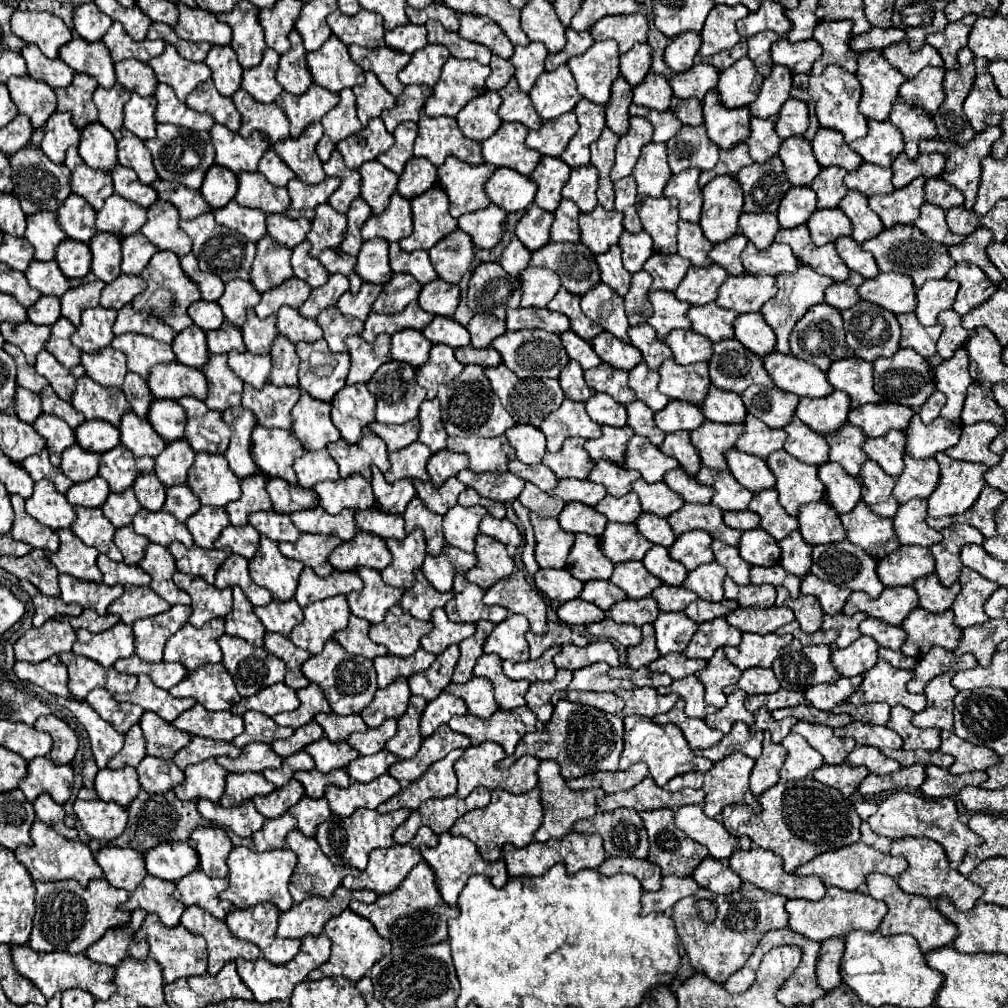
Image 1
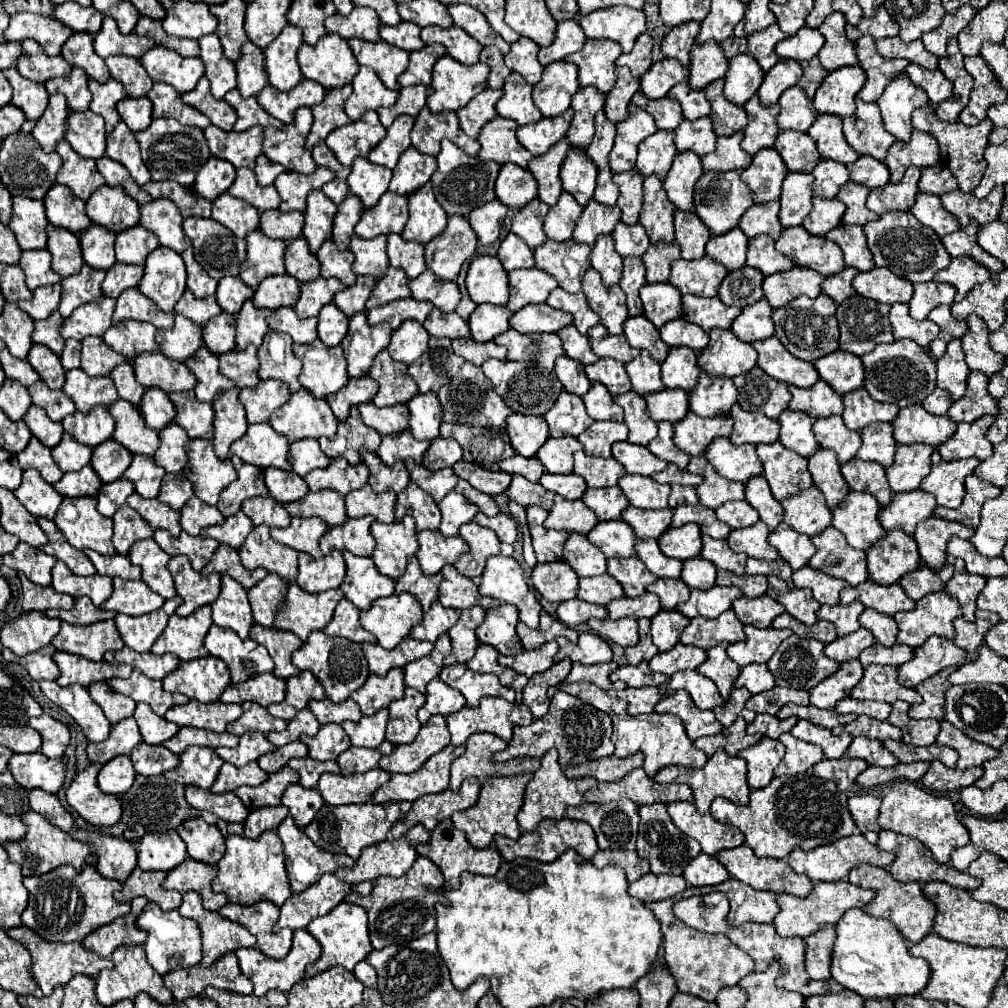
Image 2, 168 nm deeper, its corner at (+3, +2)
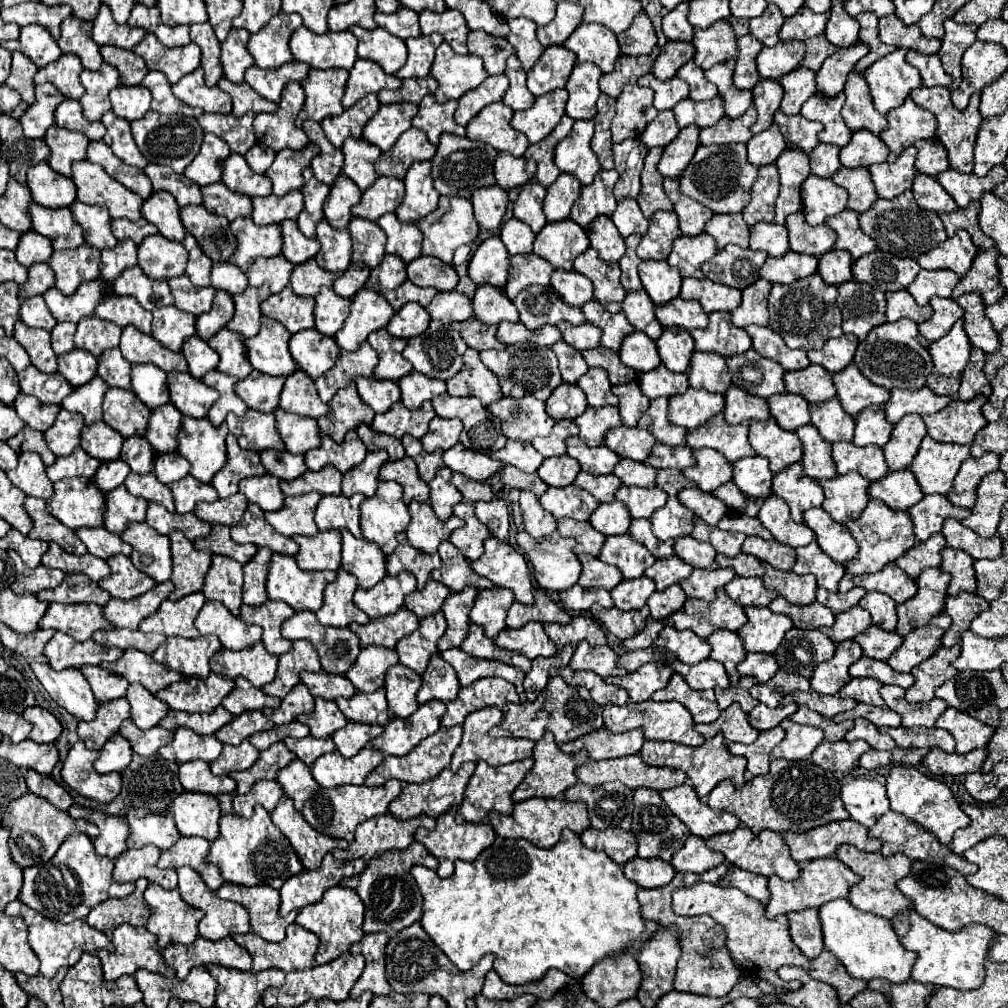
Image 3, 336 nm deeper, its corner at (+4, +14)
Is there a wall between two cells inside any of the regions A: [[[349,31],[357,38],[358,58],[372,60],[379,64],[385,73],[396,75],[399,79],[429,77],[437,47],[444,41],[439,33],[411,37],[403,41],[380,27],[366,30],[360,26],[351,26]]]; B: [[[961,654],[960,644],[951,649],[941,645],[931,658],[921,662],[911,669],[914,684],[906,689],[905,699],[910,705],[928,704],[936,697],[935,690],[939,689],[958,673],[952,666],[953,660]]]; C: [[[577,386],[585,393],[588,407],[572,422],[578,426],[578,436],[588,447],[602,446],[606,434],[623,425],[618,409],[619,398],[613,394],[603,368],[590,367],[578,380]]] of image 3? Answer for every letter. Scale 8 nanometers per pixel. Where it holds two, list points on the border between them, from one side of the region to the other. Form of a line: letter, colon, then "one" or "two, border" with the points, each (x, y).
A: two, border (404, 40), (407, 55), (396, 74)
B: one
C: two, border (588, 406), (602, 407), (604, 405), (613, 405), (617, 407)

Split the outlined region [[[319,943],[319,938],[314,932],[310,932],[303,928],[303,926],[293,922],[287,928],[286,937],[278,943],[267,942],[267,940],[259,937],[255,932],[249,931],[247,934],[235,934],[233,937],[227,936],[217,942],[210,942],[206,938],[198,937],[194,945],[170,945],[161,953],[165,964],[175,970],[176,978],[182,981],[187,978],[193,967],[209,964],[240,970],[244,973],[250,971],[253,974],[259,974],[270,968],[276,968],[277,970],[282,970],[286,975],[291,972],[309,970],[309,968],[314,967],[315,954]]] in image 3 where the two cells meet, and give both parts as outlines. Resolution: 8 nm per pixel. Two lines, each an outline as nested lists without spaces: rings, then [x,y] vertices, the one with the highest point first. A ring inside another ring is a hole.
[[[296,922],[289,924],[286,937],[278,943],[267,942],[267,940],[259,937],[253,931],[249,931],[247,934],[235,934],[233,941],[249,952],[252,958],[251,973],[259,974],[270,968],[276,968],[277,970],[282,970],[285,975],[295,971],[309,970],[309,968],[314,967],[315,954],[320,943],[314,932],[299,926]]]
[[[232,936],[217,942],[198,937],[194,945],[170,945],[162,951],[162,958],[169,968],[175,970],[178,980],[185,980],[193,967],[215,964],[247,973],[252,967],[252,958]]]

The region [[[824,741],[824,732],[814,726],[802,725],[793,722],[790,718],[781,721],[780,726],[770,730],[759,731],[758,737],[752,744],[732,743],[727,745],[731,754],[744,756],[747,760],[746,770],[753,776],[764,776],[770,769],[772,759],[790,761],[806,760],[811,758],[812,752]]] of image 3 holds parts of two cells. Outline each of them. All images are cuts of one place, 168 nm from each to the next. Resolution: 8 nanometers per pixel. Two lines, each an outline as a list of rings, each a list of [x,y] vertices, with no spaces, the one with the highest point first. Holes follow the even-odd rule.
[[[790,718],[782,720],[780,725],[785,730],[785,736],[773,748],[772,759],[806,760],[824,741],[824,732],[820,728],[797,724]]]
[[[776,726],[770,730],[759,731],[758,737],[752,744],[732,743],[727,745],[731,754],[744,756],[747,760],[746,770],[753,776],[764,776],[770,769],[773,748],[783,740],[785,730]]]

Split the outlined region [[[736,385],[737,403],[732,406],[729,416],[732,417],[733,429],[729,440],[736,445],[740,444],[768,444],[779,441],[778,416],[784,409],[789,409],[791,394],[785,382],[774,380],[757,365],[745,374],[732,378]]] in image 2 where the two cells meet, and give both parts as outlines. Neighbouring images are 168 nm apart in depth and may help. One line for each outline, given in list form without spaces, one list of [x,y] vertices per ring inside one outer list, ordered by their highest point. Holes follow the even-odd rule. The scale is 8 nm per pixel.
[[[757,365],[731,380],[738,391],[737,404],[742,409],[761,412],[771,420],[777,420],[784,409],[789,409],[791,394],[788,385],[774,380]]]
[[[735,403],[730,410],[733,429],[729,440],[740,444],[768,444],[779,441],[779,422],[771,420],[761,412],[751,412],[742,409]]]

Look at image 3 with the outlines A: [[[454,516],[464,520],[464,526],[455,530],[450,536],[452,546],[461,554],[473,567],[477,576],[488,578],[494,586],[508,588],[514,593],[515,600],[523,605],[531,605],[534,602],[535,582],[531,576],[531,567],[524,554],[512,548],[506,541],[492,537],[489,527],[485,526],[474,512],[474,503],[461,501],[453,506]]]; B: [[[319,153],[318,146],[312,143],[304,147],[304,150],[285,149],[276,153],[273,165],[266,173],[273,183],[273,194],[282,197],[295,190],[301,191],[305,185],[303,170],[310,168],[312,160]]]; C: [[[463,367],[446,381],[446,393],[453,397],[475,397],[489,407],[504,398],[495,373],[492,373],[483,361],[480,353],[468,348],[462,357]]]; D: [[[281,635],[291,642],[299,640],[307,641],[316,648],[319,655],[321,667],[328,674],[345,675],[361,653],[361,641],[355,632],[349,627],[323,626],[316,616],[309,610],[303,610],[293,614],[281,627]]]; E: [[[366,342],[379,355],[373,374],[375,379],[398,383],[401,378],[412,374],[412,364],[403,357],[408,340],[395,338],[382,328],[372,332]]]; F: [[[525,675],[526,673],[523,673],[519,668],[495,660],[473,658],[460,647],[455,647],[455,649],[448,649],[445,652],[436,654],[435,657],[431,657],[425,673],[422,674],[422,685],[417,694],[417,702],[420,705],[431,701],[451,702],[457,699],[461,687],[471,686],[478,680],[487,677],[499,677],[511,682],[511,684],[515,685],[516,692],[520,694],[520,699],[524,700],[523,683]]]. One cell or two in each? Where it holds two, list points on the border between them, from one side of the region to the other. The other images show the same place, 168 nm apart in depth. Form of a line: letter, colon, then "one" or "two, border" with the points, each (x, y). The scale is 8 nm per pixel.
A: two, border (491, 537), (483, 543), (484, 550), (471, 563)
B: one
C: one
D: one
E: one
F: two, border (440, 654), (450, 665), (462, 686)

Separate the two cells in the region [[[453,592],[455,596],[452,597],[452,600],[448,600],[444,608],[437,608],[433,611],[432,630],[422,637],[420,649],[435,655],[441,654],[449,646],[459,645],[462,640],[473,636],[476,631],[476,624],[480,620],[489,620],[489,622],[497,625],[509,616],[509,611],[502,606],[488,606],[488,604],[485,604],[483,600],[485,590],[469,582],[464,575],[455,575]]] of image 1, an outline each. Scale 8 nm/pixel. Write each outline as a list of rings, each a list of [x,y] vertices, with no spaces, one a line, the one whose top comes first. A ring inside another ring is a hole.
[[[455,575],[453,592],[455,596],[452,597],[452,600],[448,600],[447,605],[444,606],[444,610],[452,622],[476,625],[480,620],[489,620],[489,622],[497,625],[509,616],[509,611],[502,606],[488,606],[488,604],[485,604],[483,600],[485,590],[469,582],[464,575]]]
[[[444,608],[433,611],[431,623],[432,630],[422,637],[420,649],[435,655],[441,654],[453,644],[459,645],[476,631],[475,624],[452,622]]]

